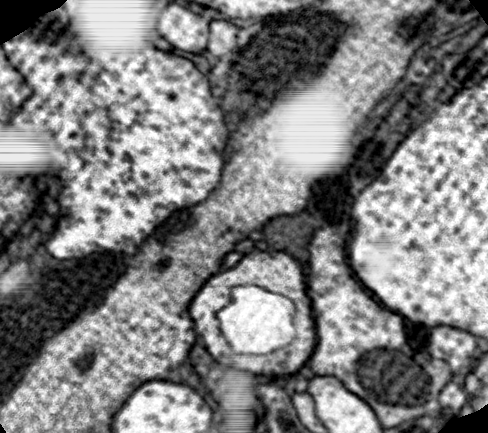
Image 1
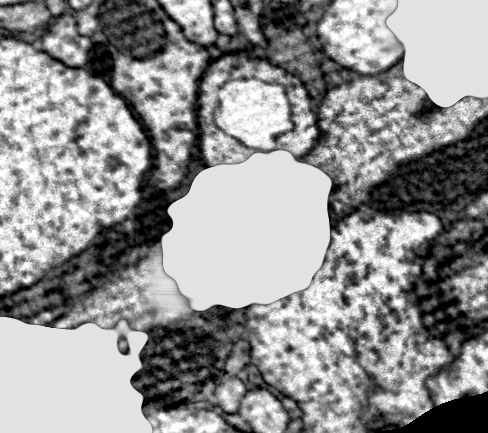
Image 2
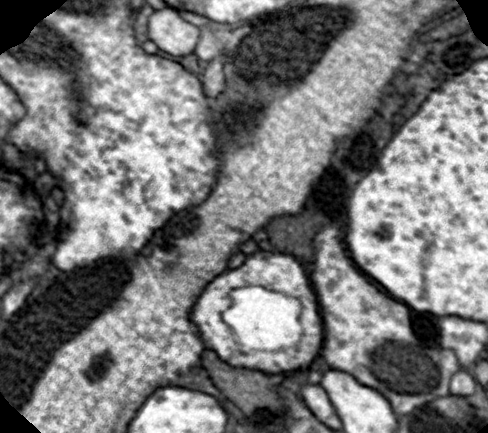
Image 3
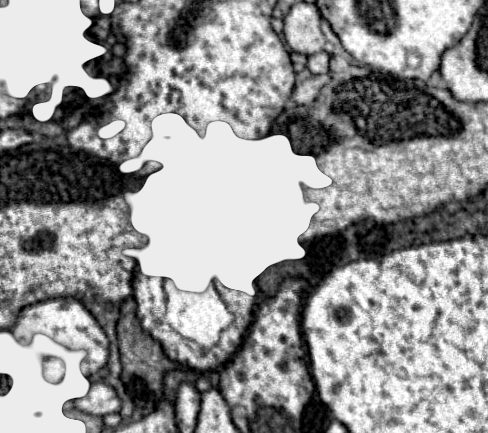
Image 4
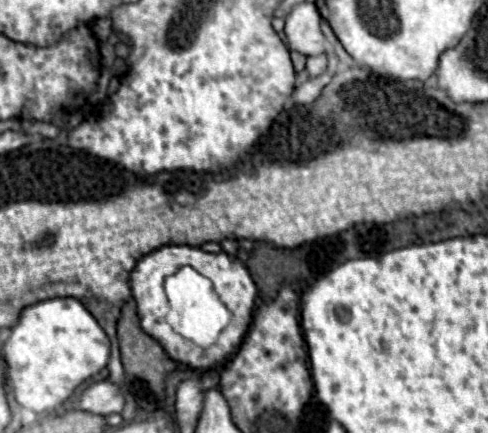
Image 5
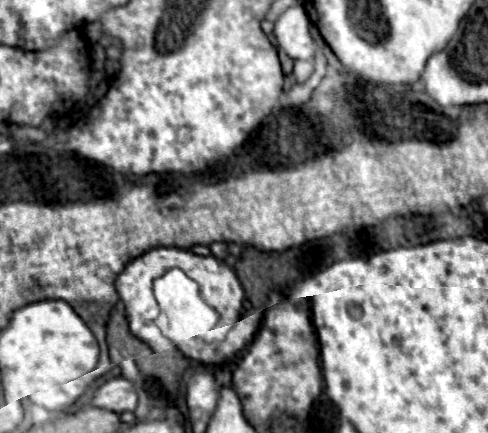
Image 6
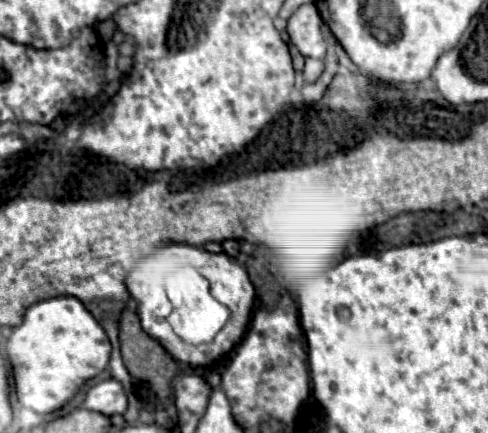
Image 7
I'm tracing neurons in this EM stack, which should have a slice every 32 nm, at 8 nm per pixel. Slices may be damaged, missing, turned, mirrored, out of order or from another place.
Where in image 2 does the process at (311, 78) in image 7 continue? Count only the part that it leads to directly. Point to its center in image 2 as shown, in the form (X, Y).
(229, 392)

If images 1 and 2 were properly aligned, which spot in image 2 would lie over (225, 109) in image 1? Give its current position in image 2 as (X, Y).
(240, 325)

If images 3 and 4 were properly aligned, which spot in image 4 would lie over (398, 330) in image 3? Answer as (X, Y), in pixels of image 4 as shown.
(293, 401)

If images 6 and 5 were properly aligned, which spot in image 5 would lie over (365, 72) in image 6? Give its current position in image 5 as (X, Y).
(377, 69)

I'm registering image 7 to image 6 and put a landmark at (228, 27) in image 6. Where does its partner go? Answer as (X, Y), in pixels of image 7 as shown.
(240, 24)

